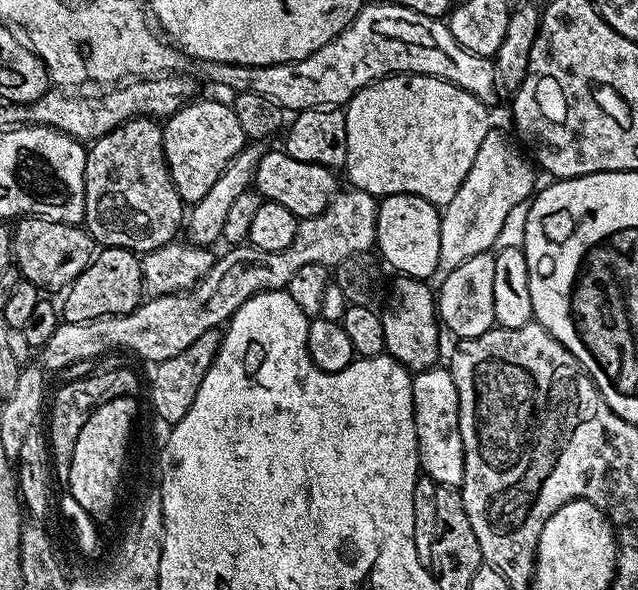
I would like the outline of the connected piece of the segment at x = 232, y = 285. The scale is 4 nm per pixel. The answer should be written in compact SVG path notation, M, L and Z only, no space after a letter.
M355 189L337 190L336 196L318 213L309 219L301 219L297 222L294 241L281 251L267 251L258 249L251 245L232 245L227 248L228 252L217 258L216 263L202 277L202 281L188 291L182 291L178 295L158 295L141 302L140 306L134 308L128 315L103 315L90 321L78 321L77 323L66 323L61 321L54 329L54 337L46 341L46 345L39 352L39 362L45 372L60 371L63 367L72 367L75 363L84 363L87 359L96 359L107 351L133 351L144 359L149 359L152 365L166 361L170 357L178 357L182 349L194 345L202 333L217 330L221 325L227 324L232 314L236 312L243 303L250 301L252 295L263 291L279 291L287 288L290 277L294 277L297 269L302 265L317 263L326 265L329 269L336 268L346 257L354 257L363 251L372 251L376 244L376 211L377 196L357 191Z

